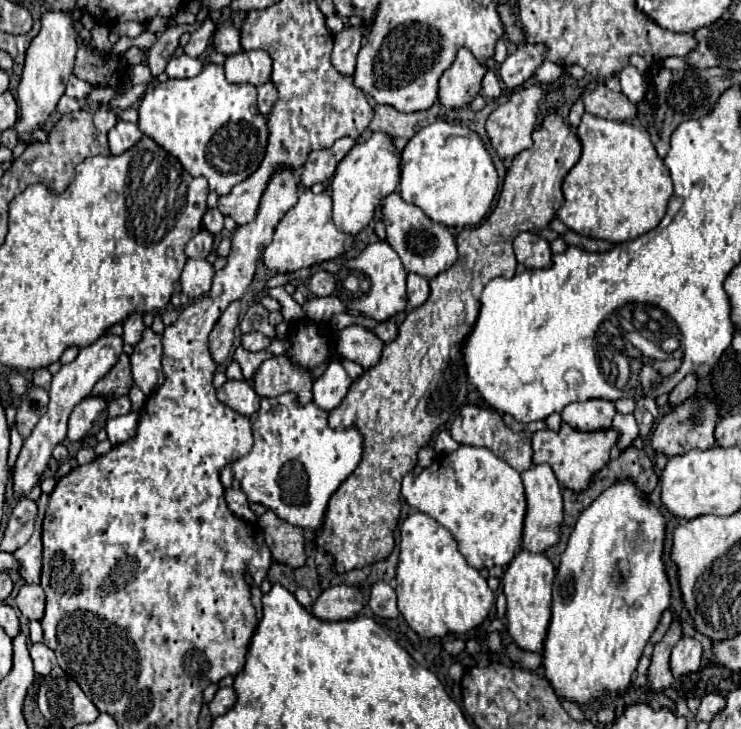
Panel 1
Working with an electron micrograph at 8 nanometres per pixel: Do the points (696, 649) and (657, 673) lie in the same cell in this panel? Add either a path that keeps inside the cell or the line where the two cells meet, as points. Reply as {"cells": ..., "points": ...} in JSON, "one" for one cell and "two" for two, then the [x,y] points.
{"cells":"two","points":[[676,681],[675,677],[673,677],[672,671],[670,670],[670,656],[672,648],[683,638],[683,636]]}

